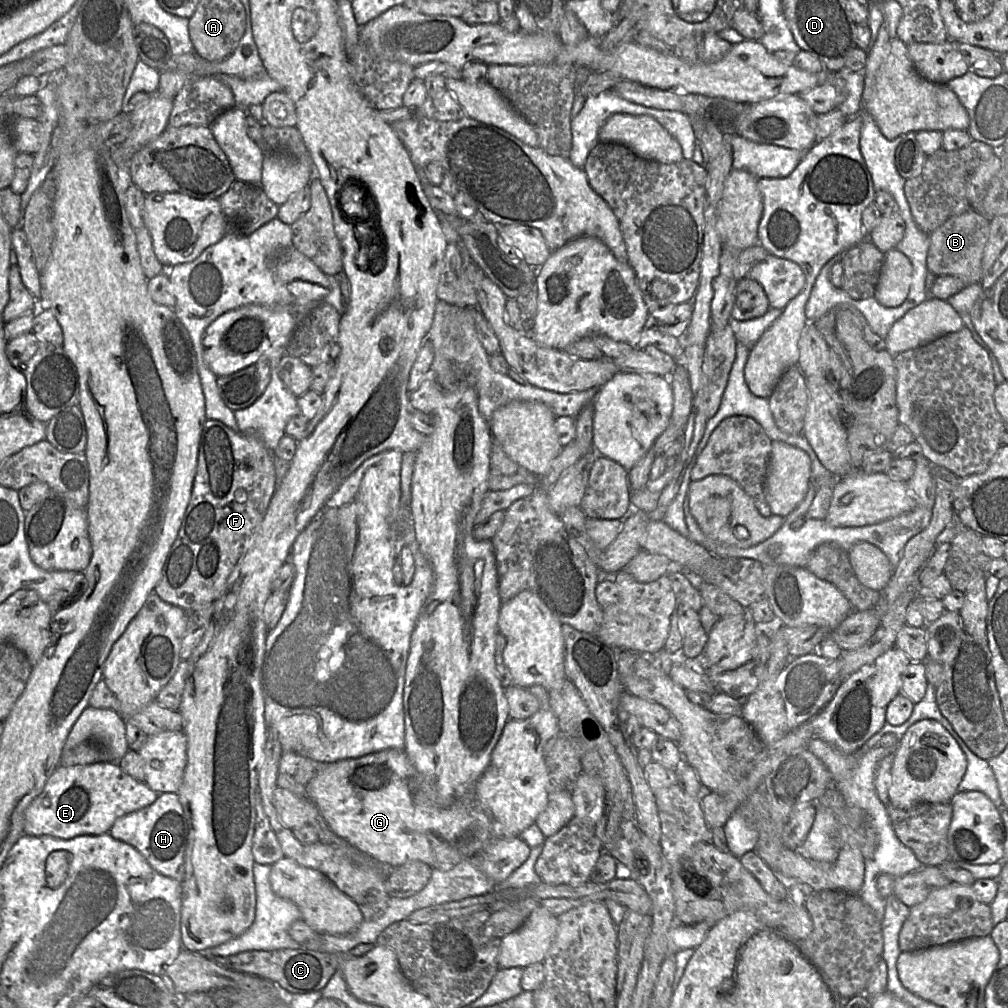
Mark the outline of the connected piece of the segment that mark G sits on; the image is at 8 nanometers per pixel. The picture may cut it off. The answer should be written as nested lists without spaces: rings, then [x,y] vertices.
[[[540,685],[530,686],[528,690],[539,700],[541,708],[529,718],[510,718],[507,721],[487,769],[469,793],[448,807],[422,805],[414,801],[414,769],[405,751],[397,749],[328,764],[304,786],[307,798],[317,806],[324,821],[337,836],[391,868],[408,862],[422,862],[432,869],[448,871],[462,860],[478,855],[493,839],[520,836],[523,830],[536,822],[547,806],[550,790],[545,746],[560,731],[558,718],[550,708],[548,692]]]

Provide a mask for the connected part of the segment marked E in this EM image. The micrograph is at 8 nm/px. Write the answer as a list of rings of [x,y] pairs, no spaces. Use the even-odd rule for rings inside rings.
[[[117,762],[59,765],[41,794],[27,807],[24,833],[65,840],[82,835],[107,834],[118,818],[151,805],[159,794],[144,782],[128,775]]]

